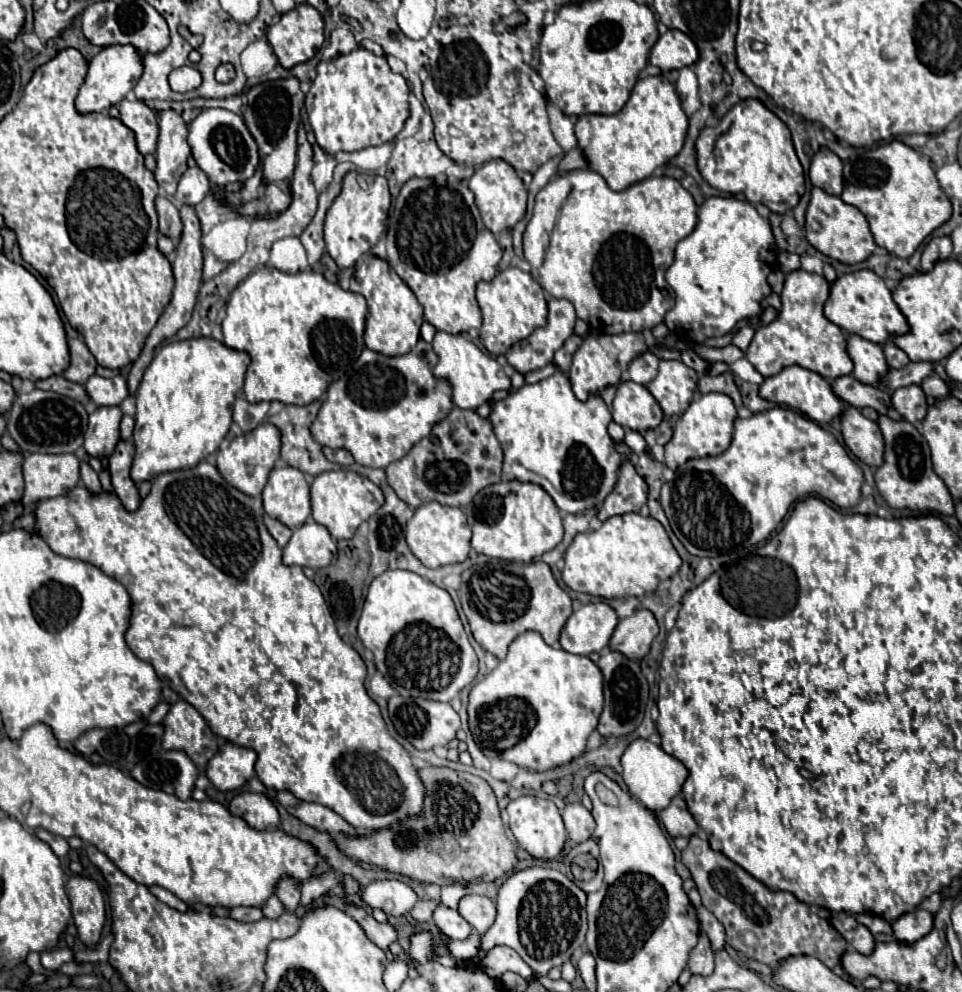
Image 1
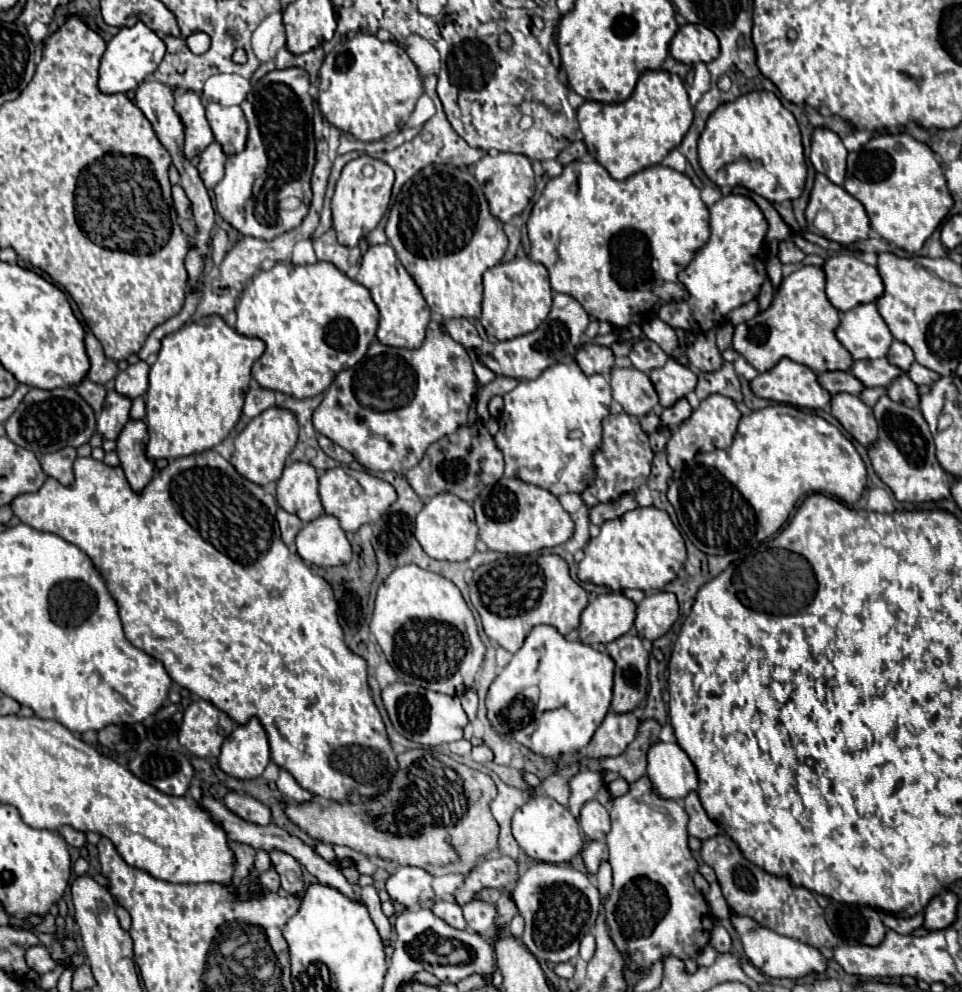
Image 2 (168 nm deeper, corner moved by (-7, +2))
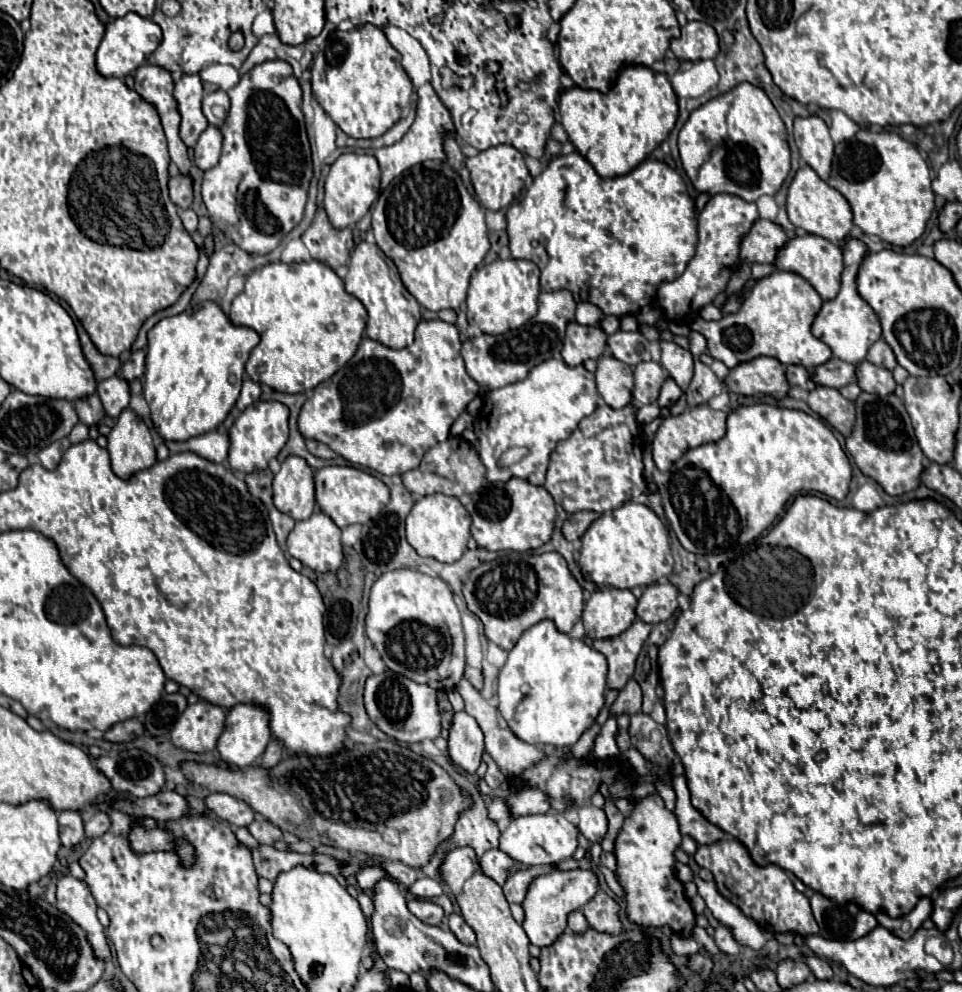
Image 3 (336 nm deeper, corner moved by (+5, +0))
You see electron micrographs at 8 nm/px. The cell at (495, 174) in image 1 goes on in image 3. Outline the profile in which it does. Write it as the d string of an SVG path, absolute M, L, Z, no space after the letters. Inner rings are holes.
M503 143L503 145L489 147L489 149L477 153L475 157L469 157L467 167L471 171L471 181L473 181L477 199L489 211L499 211L503 207L509 207L511 201L515 201L519 197L519 193L523 191L523 187L525 187L525 183L521 179L523 175L519 173L519 169L525 171L527 165L525 165L523 153L517 151L513 145Z

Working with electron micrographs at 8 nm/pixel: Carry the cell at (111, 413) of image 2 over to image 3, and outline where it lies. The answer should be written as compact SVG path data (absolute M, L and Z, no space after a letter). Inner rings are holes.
M113 375L105 381L101 381L97 385L97 393L99 393L103 407L105 407L105 413L109 417L117 417L129 405L129 399L131 399L129 383L119 375Z

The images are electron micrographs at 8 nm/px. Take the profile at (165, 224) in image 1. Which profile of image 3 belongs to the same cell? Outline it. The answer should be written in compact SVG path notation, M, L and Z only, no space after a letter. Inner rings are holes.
M177 175L169 179L169 195L173 203L177 203L181 209L189 209L193 203L193 179L191 175Z

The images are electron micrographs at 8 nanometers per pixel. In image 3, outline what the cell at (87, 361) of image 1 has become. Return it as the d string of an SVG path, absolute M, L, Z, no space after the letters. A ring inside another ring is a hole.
M79 327L79 339L81 339L81 347L83 347L85 357L87 357L87 361L91 363L91 367L95 371L97 381L105 381L105 379L113 377L119 371L121 361L117 357L99 353L99 349L93 345L93 341L89 339L89 335L87 335L87 331L83 327Z

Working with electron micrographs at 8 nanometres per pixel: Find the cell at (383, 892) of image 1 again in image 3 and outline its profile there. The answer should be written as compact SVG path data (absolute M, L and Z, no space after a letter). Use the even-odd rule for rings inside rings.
M419 877L417 883L409 887L409 891L419 899L431 899L431 897L437 897L437 895L445 893L443 885L435 879L431 879L431 877Z

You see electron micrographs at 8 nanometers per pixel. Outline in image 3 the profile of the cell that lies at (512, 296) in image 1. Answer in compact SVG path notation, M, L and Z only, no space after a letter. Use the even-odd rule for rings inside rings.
M493 261L481 265L471 275L471 285L467 291L467 319L469 323L479 325L483 333L497 335L511 329L519 329L537 313L537 295L539 295L539 267L529 261Z

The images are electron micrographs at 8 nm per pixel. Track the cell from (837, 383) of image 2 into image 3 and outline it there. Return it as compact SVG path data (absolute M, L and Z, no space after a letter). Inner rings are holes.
M787 365L785 367L785 375L787 375L787 381L789 385L799 385L803 389L813 389L813 383L809 383L809 371L801 365Z

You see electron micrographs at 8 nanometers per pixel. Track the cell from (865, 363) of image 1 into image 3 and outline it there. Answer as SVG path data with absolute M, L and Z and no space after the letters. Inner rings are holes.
M847 239L845 247L843 247L843 275L841 275L841 289L837 293L835 299L829 299L823 303L823 307L819 309L819 313L815 315L813 319L813 325L811 325L811 333L823 341L825 345L831 347L833 355L839 357L841 361L847 361L847 363L861 363L869 351L869 347L881 337L881 325L879 325L879 317L877 313L869 307L867 301L861 299L861 295L857 293L857 271L859 271L859 265L861 261L869 255L869 247L861 241L861 239Z

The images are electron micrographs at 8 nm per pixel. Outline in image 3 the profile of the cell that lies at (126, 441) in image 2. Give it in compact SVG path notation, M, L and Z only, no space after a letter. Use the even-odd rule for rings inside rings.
M129 407L117 417L107 439L111 467L121 479L129 479L133 473L149 469L157 461L149 427Z

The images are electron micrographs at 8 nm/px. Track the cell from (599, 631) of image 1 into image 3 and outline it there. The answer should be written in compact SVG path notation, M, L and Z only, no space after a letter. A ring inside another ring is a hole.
M601 589L595 591L583 609L585 635L591 639L607 639L621 635L635 619L637 597L627 589Z

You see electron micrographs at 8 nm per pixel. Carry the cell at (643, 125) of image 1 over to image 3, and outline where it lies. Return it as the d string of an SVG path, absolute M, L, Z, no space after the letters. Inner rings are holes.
M627 65L609 93L573 85L559 95L559 115L575 149L601 177L617 177L637 167L663 139L677 119L677 95L665 73L643 65Z

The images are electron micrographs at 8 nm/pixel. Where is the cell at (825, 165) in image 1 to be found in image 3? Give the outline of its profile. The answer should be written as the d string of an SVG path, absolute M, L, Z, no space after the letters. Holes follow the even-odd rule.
M817 115L795 117L793 135L803 161L821 179L827 179L833 159L833 139L829 135L827 123Z

